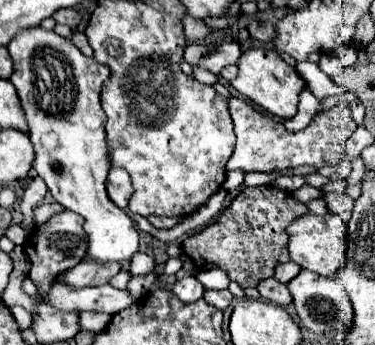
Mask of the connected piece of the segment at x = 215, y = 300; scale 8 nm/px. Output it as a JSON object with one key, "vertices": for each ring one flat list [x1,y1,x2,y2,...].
{"vertices":[[224,289,224,291,206,291,206,293,204,293,204,299,206,299,206,303,210,303,212,307,224,311,224,309,230,305,230,301,232,301,232,293,230,293,228,289]]}

